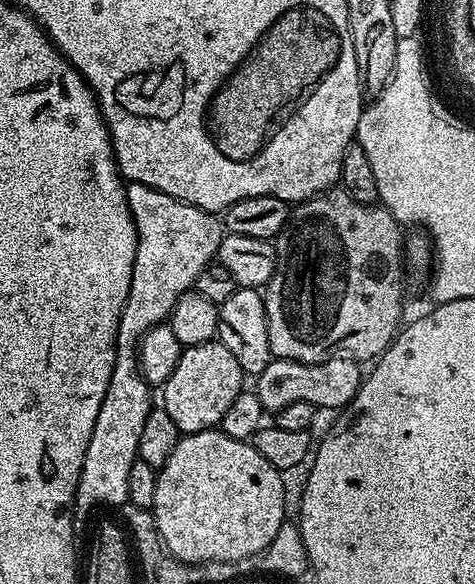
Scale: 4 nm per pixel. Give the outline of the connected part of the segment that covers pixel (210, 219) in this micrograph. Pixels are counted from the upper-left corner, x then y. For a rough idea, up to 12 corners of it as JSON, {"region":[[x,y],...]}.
{"region":[[129,183],[134,270],[72,535],[128,503],[154,406],[140,341],[217,259],[219,215]]}

